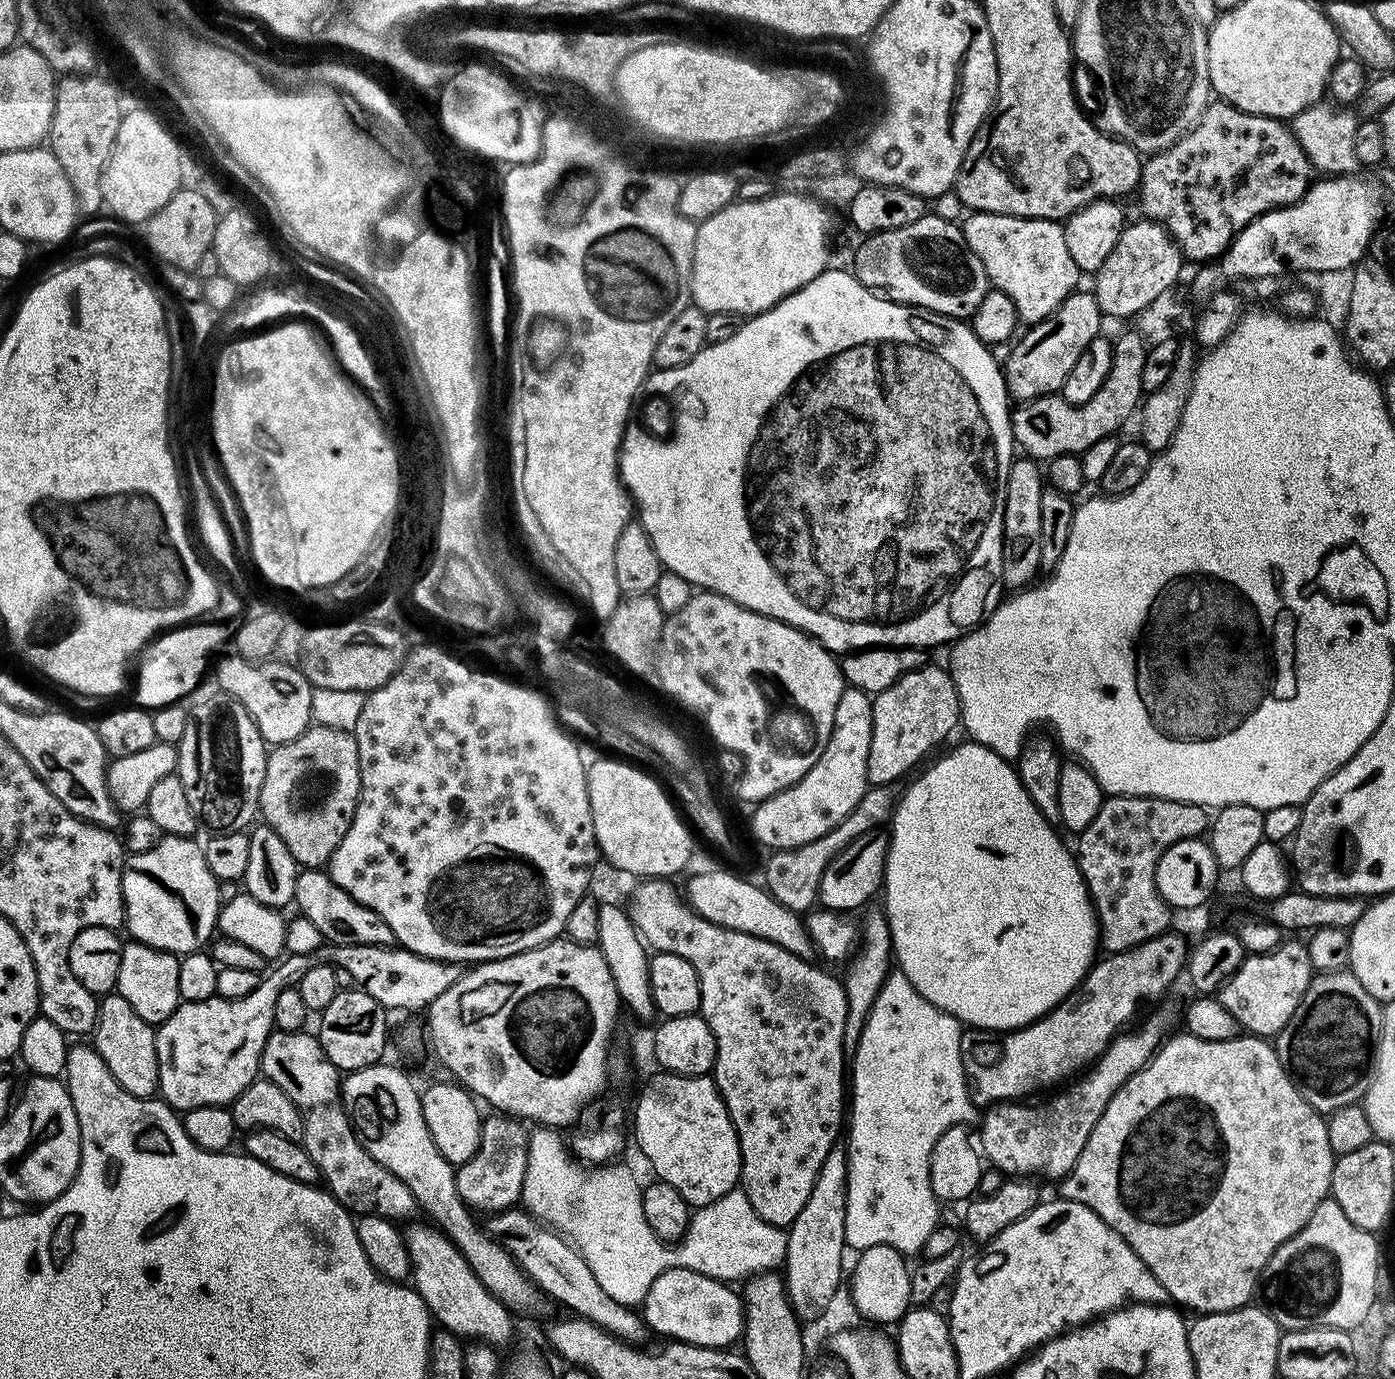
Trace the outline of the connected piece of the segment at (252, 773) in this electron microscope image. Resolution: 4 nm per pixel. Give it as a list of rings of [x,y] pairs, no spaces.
[[[215,695],[209,700],[200,700],[196,705],[191,705],[186,722],[186,734],[182,734],[176,753],[176,772],[182,786],[186,786],[190,810],[194,810],[197,821],[203,827],[205,824],[206,827],[212,828],[208,830],[213,833],[238,832],[247,829],[257,819],[269,749],[248,711],[232,696]]]

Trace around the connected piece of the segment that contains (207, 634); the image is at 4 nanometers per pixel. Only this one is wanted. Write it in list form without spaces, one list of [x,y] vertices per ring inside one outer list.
[[[192,622],[187,626],[177,627],[175,630],[169,630],[155,641],[156,652],[147,653],[148,661],[140,668],[140,677],[136,680],[136,700],[135,703],[145,710],[155,710],[183,701],[184,695],[195,686],[200,680],[200,675],[208,668],[208,659],[212,652],[216,652],[230,640],[230,628],[224,622]]]

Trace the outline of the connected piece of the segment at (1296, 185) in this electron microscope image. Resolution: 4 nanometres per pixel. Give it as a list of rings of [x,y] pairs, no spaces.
[[[1212,102],[1202,114],[1202,118],[1195,124],[1181,140],[1174,142],[1166,150],[1149,155],[1143,161],[1140,169],[1140,182],[1138,193],[1140,192],[1140,208],[1145,217],[1150,220],[1156,220],[1165,230],[1176,240],[1181,253],[1189,261],[1211,262],[1224,253],[1230,246],[1230,242],[1240,231],[1250,222],[1254,222],[1256,216],[1266,214],[1275,208],[1285,208],[1287,204],[1297,204],[1299,200],[1308,193],[1309,188],[1314,183],[1314,167],[1299,144],[1298,138],[1292,132],[1291,127],[1283,120],[1276,120],[1273,116],[1259,116],[1238,110],[1234,105],[1227,102]]]

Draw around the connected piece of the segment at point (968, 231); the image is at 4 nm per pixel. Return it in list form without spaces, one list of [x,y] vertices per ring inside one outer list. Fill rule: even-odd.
[[[972,212],[962,220],[964,237],[988,275],[989,285],[1006,294],[1025,325],[1045,320],[1071,292],[1077,291],[1076,279],[1082,276],[1066,246],[1063,223],[1031,220],[993,212]]]

